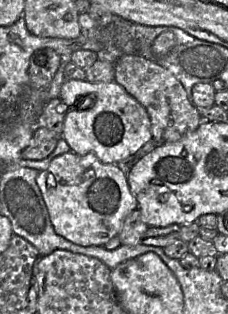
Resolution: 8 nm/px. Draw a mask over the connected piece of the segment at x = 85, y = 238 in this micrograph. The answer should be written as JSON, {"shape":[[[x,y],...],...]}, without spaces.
{"shape":[[[72,151],[60,154],[47,169],[39,171],[36,183],[55,232],[80,246],[105,245],[118,236],[125,218],[138,209],[127,174],[119,165],[104,164],[94,154],[79,155]]]}

